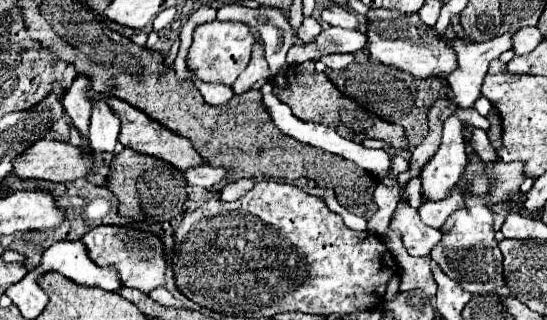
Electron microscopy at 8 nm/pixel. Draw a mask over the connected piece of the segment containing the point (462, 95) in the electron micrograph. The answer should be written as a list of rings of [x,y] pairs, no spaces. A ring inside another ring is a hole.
[[[509,30],[503,36],[491,38],[481,44],[471,44],[469,40],[457,42],[457,38],[453,38],[449,42],[455,48],[457,62],[459,62],[459,68],[447,76],[449,86],[453,88],[453,94],[455,94],[453,102],[457,106],[461,106],[461,108],[473,106],[473,102],[481,94],[481,84],[483,84],[489,62],[499,58],[501,52],[511,48],[513,34],[515,32]]]

